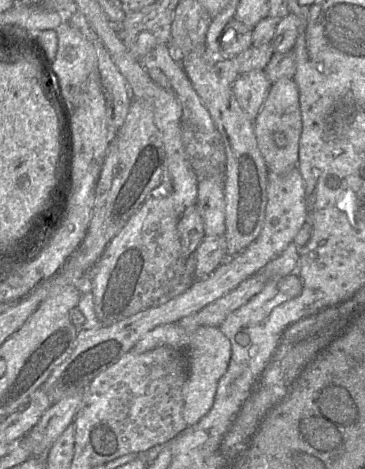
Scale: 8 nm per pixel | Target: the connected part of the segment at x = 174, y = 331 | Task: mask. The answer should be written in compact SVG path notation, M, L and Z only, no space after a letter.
M178 323L160 325L146 333L132 348L136 353L144 353L161 346L168 346L185 353L188 373L182 388L183 418L188 426L205 416L214 403L218 382L227 371L231 358L230 340L218 327L202 326L188 331Z

